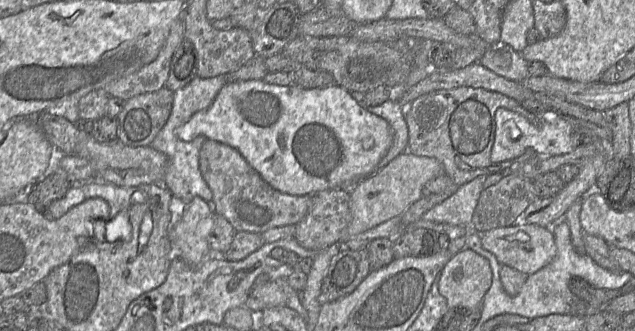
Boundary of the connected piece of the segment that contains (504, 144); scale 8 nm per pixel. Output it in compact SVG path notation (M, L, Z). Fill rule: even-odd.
M505 108L495 112L495 141L491 150L493 162L503 162L521 156L527 148L533 149L539 156L562 155L573 150L573 126L559 118L554 111L547 111L543 117L544 123L537 125L524 116Z

